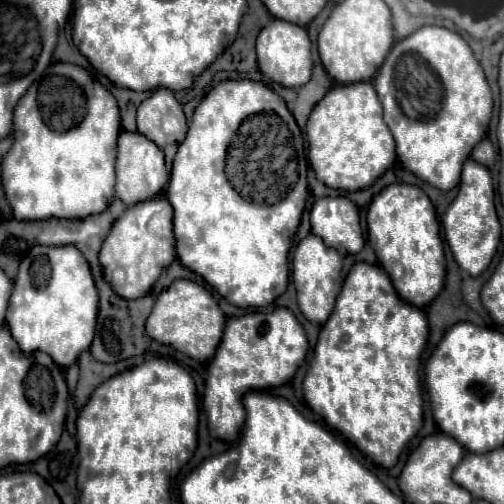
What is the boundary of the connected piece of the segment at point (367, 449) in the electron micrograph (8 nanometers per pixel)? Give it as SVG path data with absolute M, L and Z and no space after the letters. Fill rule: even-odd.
M357 262L345 278L343 290L337 298L335 310L315 346L315 356L303 380L303 394L307 404L333 430L339 430L365 456L383 468L393 468L405 444L423 426L423 398L419 384L419 362L429 336L427 316L421 308L403 302L379 266Z

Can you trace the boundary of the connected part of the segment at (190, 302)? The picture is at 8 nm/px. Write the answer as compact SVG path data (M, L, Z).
M177 280L167 290L163 290L153 306L153 312L147 320L147 334L161 344L173 346L175 350L187 354L195 360L209 360L215 356L219 338L223 336L225 314L221 312L215 298L197 282Z

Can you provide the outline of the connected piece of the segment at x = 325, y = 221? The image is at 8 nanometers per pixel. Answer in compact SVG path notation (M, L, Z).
M319 198L311 210L311 232L341 254L357 254L363 248L357 206L345 198Z

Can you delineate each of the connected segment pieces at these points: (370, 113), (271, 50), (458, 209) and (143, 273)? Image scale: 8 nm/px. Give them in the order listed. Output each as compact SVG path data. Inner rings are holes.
M369 82L331 88L307 120L307 140L309 162L317 180L329 188L347 192L363 190L395 162L395 140L383 122L383 108Z
M271 20L269 26L265 26L257 36L257 64L259 70L271 78L273 82L285 86L285 88L297 88L309 82L311 78L311 42L309 34L303 26L283 22L283 20Z
M469 158L463 164L459 194L443 216L443 228L445 228L447 244L451 246L457 264L471 276L479 276L491 264L501 240L501 224L493 200L495 200L495 190L489 170L483 164Z
M157 196L125 210L113 224L103 242L99 262L103 266L105 280L121 298L135 300L145 296L162 270L175 260L172 220L173 208L169 201L164 196Z

